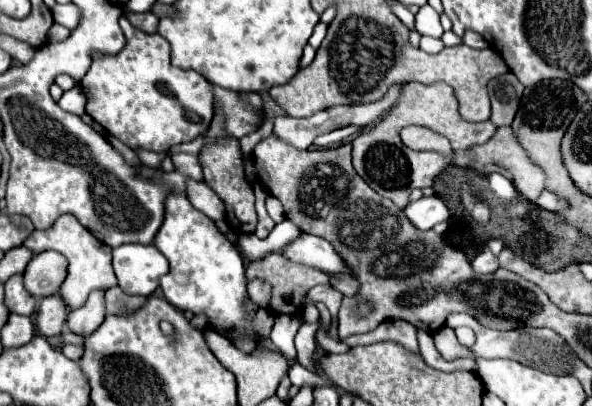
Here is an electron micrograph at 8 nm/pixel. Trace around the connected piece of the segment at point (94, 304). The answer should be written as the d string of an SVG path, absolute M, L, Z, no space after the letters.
M91 292L87 302L77 308L77 310L71 310L67 314L67 328L73 332L73 334L79 334L79 336L89 336L91 332L95 332L101 322L105 320L105 314L103 314L103 292Z

